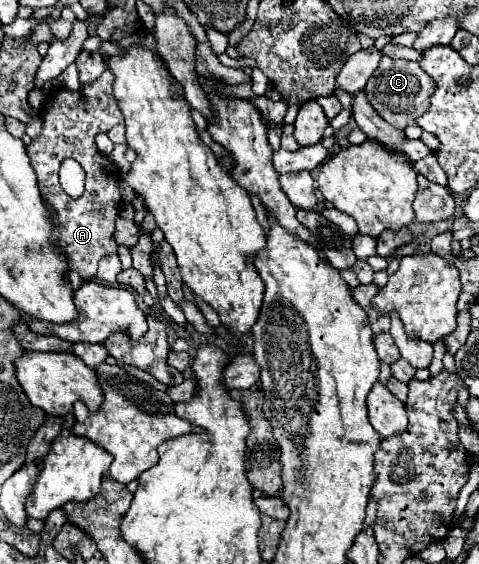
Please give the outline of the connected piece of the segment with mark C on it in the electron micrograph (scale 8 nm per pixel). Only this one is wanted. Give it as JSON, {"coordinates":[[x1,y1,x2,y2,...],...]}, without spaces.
{"coordinates":[[382,56,380,66,370,76,366,88,366,98,372,104,372,108,394,128,404,130,406,126,416,126,416,118,428,112,430,108,430,96,434,92,434,82,430,76,416,64,408,60,394,60,388,56]]}

